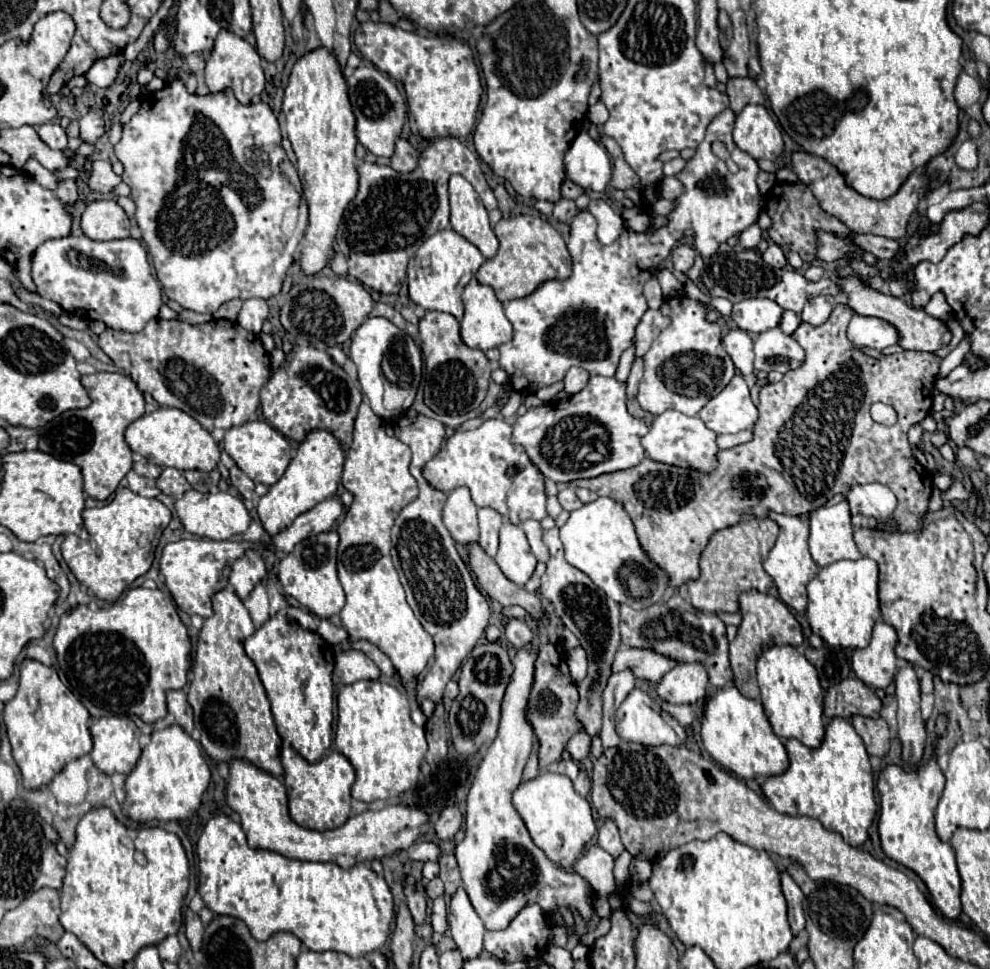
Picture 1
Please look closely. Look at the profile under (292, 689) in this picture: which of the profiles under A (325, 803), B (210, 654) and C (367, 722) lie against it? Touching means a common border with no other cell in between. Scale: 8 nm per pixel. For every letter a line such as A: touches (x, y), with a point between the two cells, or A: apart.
A: touches (302, 756)
B: touches (262, 685)
C: touches (334, 718)

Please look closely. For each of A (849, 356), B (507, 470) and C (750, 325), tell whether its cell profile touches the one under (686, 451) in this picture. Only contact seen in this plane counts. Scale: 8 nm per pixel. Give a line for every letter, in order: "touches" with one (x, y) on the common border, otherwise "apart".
A: touches (686, 468)
B: apart
C: apart

